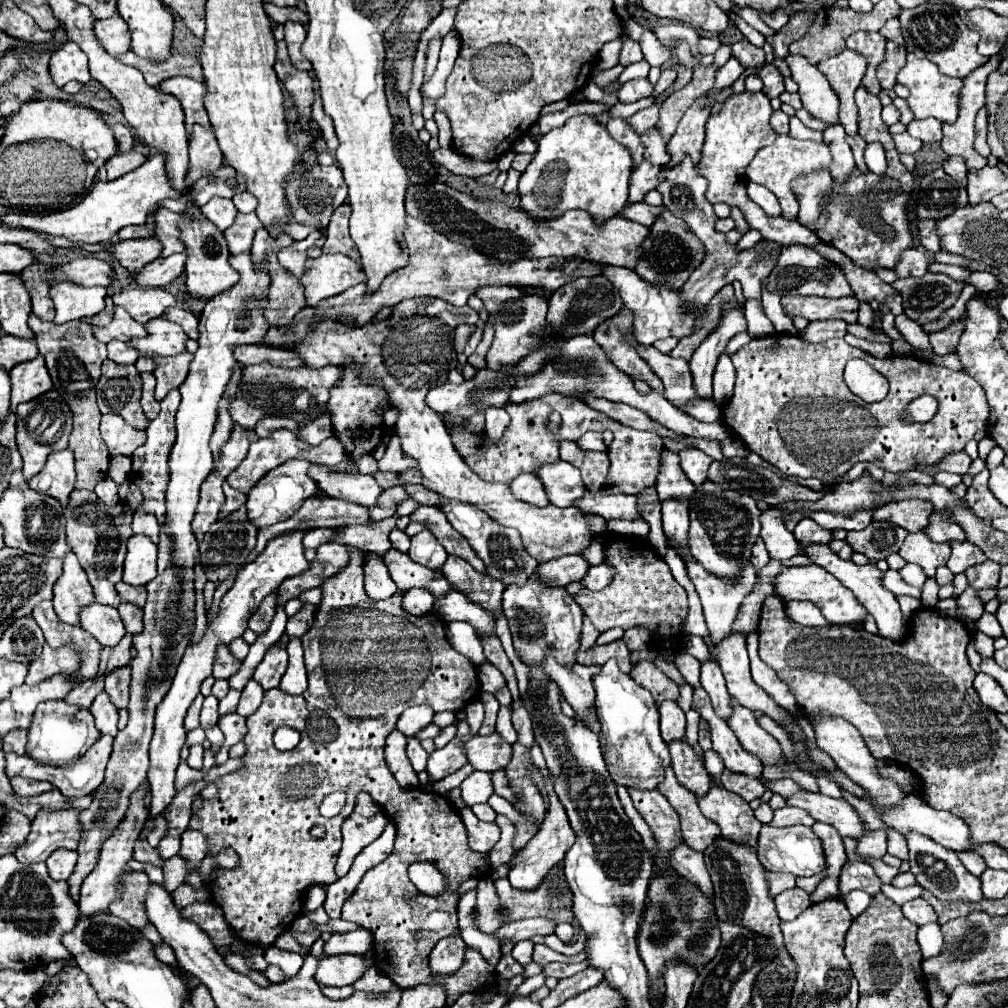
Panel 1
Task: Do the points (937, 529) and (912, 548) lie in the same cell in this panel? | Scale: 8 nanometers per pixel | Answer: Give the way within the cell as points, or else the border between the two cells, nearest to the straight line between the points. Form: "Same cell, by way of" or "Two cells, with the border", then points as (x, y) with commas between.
Two cells, with the border (922, 531), (932, 542), (949, 543)

